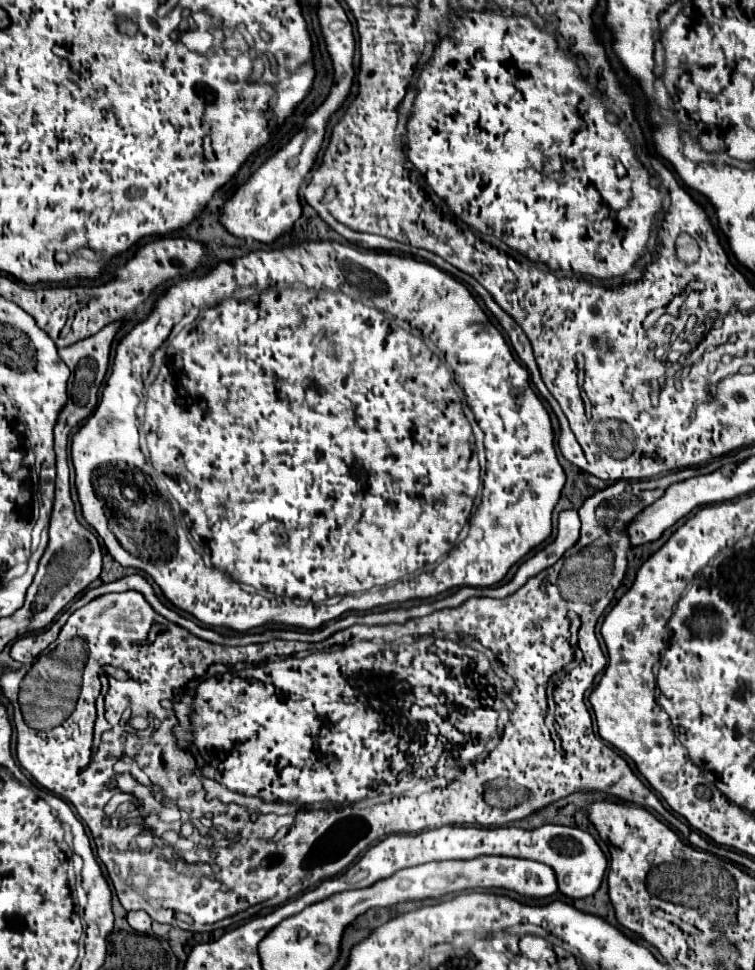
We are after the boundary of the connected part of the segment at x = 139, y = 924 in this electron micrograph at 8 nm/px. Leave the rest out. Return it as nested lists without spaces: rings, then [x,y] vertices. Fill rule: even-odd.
[[[133,910],[127,912],[127,922],[131,928],[135,928],[137,932],[149,932],[151,930],[151,918],[147,912],[143,910]]]

